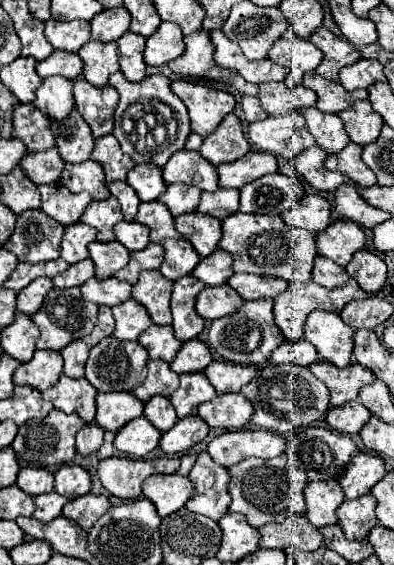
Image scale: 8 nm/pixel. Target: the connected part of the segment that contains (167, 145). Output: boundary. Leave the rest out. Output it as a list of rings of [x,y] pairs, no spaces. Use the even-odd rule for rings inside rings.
[[[115,72],[109,80],[109,84],[119,92],[121,100],[115,110],[115,128],[113,136],[119,140],[121,150],[135,162],[135,164],[157,164],[165,166],[167,160],[183,150],[185,140],[189,136],[189,116],[187,116],[187,106],[179,96],[175,96],[169,88],[169,78],[165,76],[147,76],[143,82],[129,82],[123,72]],[[145,114],[153,114],[157,124],[155,128],[149,128],[147,122],[143,120]]]

